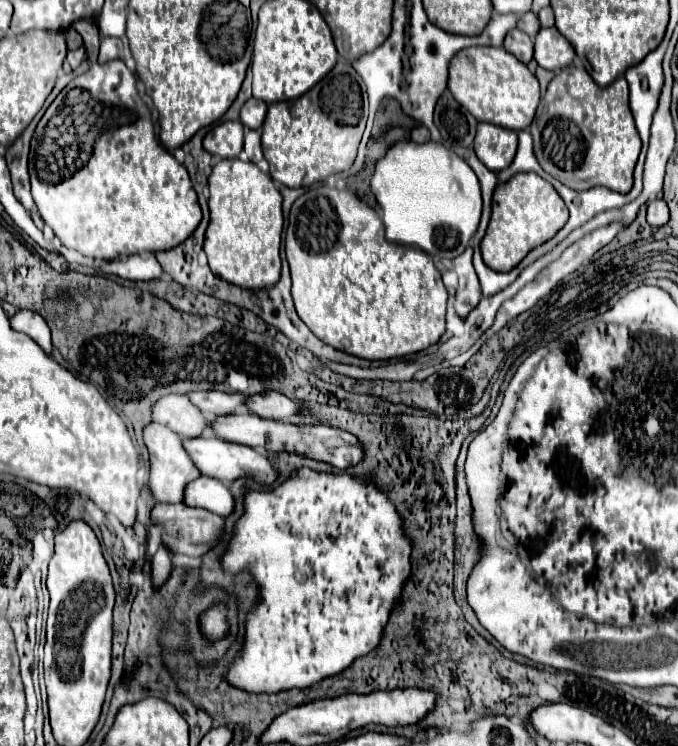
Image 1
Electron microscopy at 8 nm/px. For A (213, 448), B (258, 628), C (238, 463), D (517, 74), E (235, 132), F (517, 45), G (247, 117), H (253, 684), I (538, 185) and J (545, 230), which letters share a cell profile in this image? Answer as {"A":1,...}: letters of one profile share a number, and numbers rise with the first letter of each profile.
{"A":1,"B":2,"C":1,"D":3,"E":4,"F":5,"G":6,"H":2,"I":7,"J":7}

